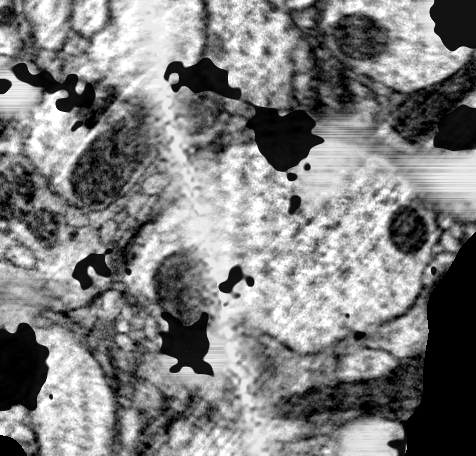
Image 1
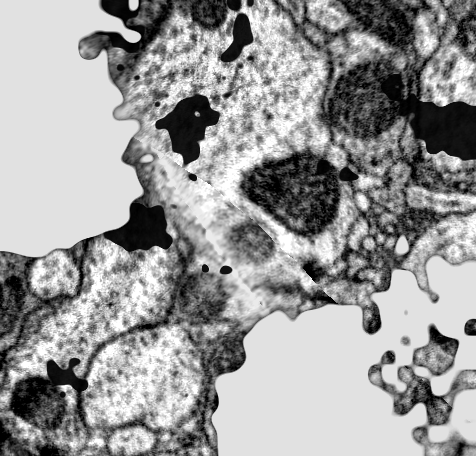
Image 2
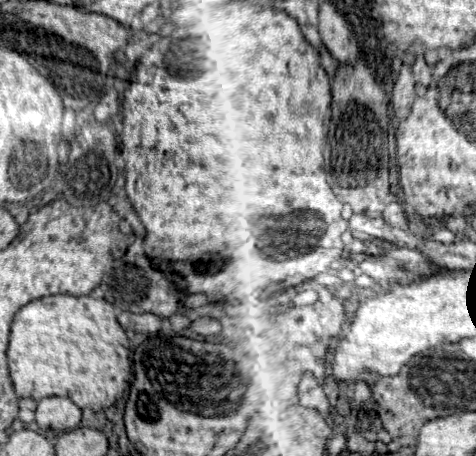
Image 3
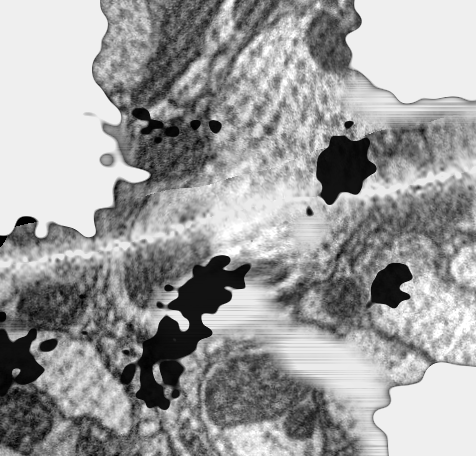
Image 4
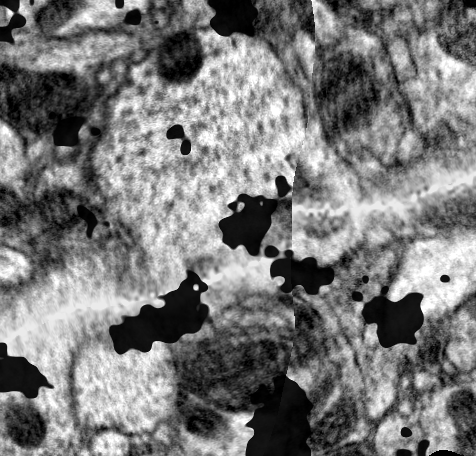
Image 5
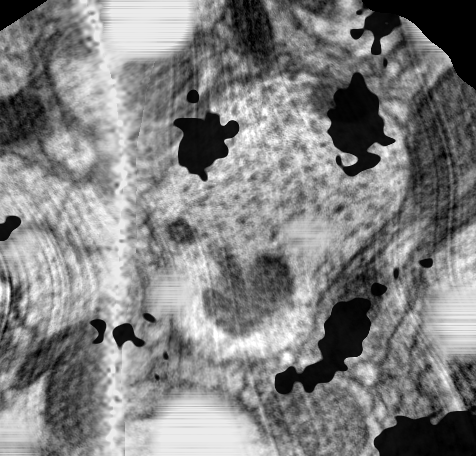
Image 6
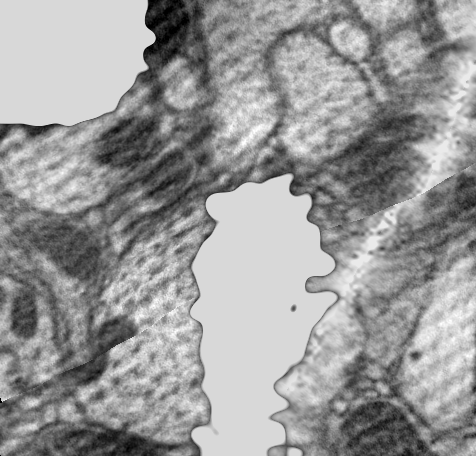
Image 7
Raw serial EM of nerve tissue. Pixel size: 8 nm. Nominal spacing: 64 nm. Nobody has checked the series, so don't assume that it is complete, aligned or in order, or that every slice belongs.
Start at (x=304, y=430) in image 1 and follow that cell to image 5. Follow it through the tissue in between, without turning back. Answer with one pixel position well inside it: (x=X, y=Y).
(x=400, y=53)

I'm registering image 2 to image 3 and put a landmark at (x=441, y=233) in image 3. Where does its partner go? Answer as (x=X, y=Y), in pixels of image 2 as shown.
(x=456, y=186)

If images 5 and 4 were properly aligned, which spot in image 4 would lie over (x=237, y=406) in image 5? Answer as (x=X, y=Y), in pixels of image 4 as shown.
(x=267, y=416)

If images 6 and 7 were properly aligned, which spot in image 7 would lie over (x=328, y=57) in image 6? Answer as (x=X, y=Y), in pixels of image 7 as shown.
(x=70, y=333)

